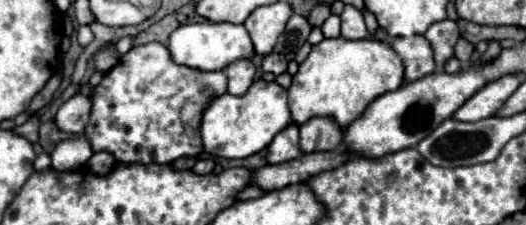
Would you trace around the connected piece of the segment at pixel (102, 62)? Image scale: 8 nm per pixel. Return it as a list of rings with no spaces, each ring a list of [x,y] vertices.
[[[112,44],[112,52],[98,52],[94,56],[94,70],[108,72],[116,62],[118,62],[118,52],[116,52],[116,46]]]

